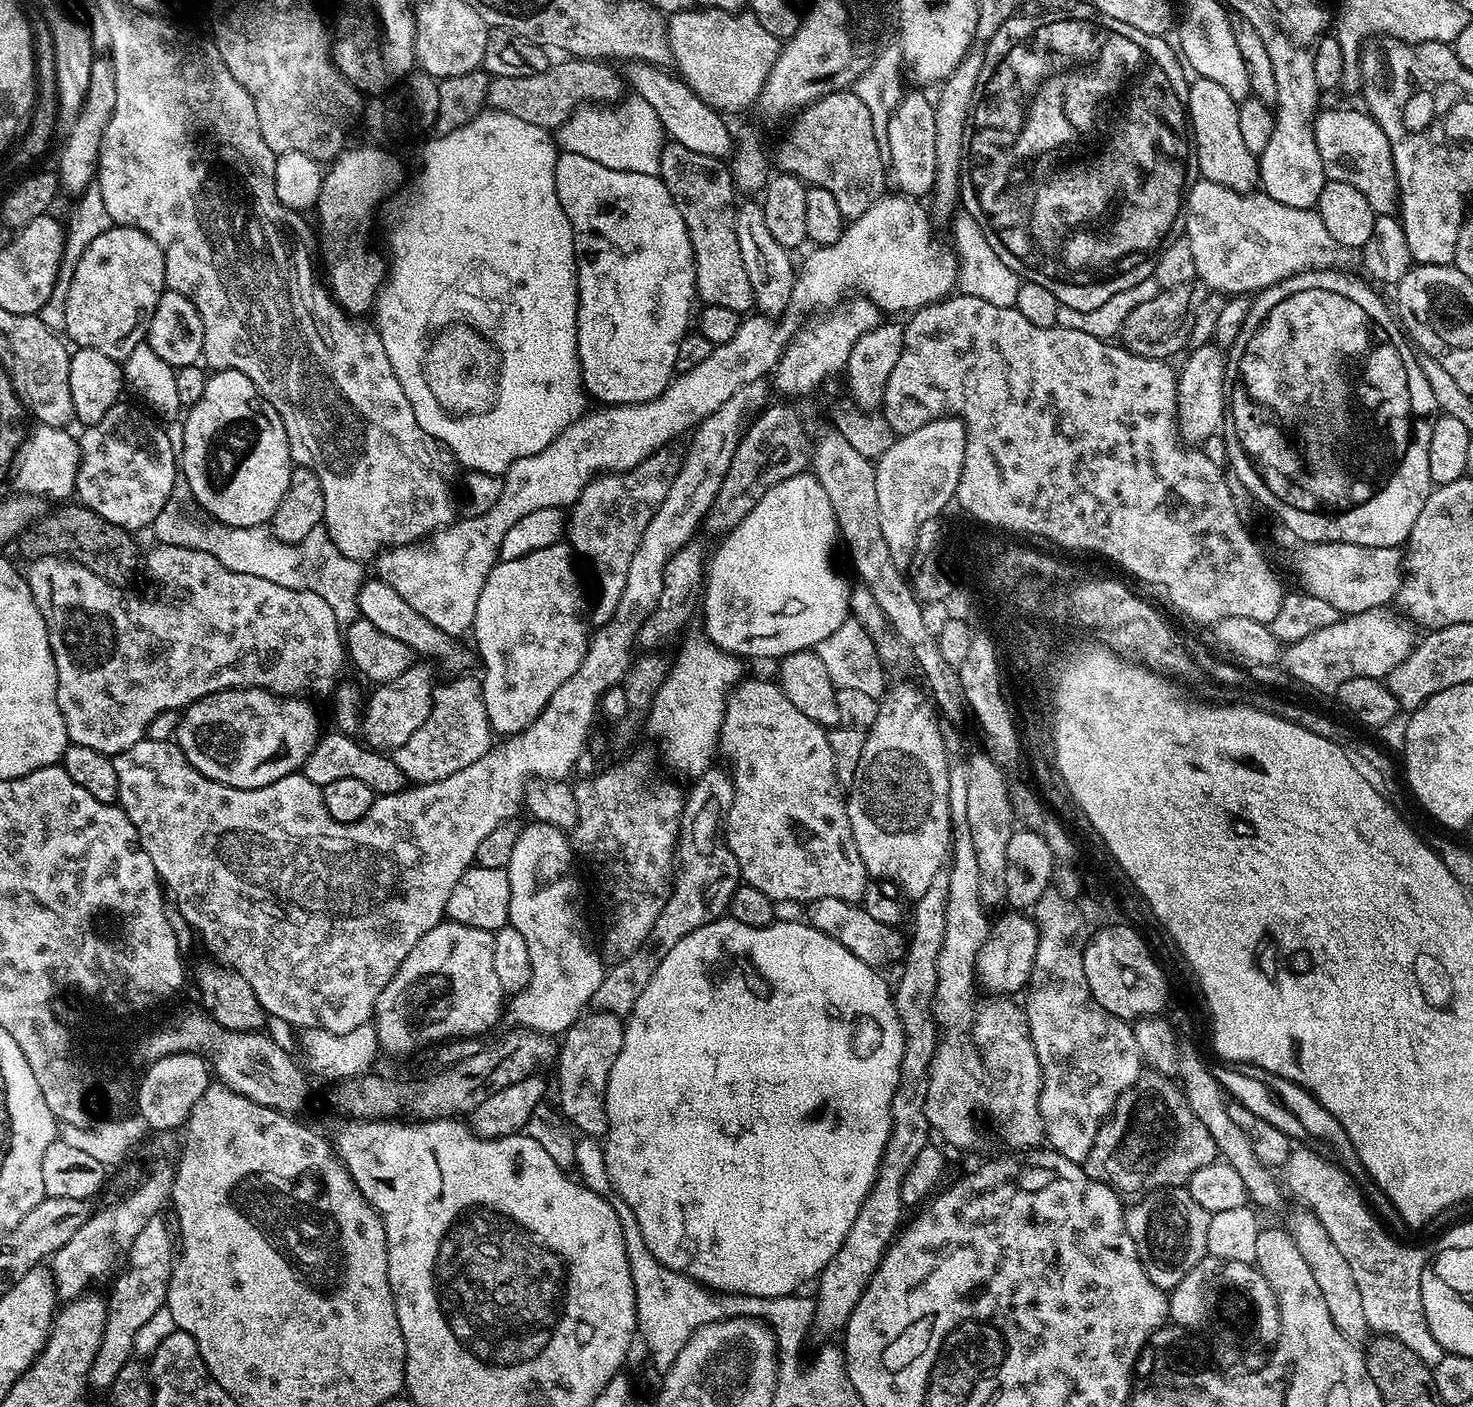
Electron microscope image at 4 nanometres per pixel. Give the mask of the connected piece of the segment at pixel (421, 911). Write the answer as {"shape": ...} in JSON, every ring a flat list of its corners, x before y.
{"shape":[[764,378,742,386,742,390,738,390,738,394,726,398,726,402,721,408,714,410,714,414,710,414,704,421,696,425,694,429,696,437,692,440,692,449,688,452,688,458,686,456,683,459,679,472,666,490,666,498,662,502,662,506,658,506,654,518,650,518,650,526,646,526,646,534,642,536,638,550,634,550,634,558,630,558,626,590,622,592,622,598,618,602,614,614,609,618,607,624,597,631,600,632,597,636,595,633,594,639,589,643,588,653,578,674,574,674,574,678,562,682,562,686,558,686,558,690,554,690,554,698,550,698,550,702,544,707,542,714,538,714,538,718,534,718,534,722,529,728,522,730,517,736,507,737,503,742,489,748,486,754,482,754,482,758,478,758,478,762,470,762,470,766,466,766,466,770,458,770,458,774,450,774,450,778,442,778,438,782,416,784,408,786,398,793,377,795,372,801,370,810,363,818,353,824,343,824,334,822,334,818,330,818,330,814,326,810,323,787,310,782,308,777,300,772,291,772,286,778,278,778,278,782,270,782,270,786,231,788,222,782,214,782,203,776,186,758,179,743,172,740,154,742,147,738,130,746,130,750,112,757,114,774,118,774,119,807,123,808,125,814,130,818,130,822,136,827,140,847,150,858,150,862,154,862,156,875,160,877,163,887,170,893,171,903,182,914,182,918,186,918,186,922,198,937,199,943,201,940,205,950,212,952,211,959,227,968,232,968,250,984,258,1002,268,1016,285,1019,296,1030,321,1028,324,1031,332,1031,336,1035,346,1035,350,1031,362,1027,363,1024,369,1023,376,1011,378,994,382,994,382,990,390,982,390,978,394,978,394,974,398,970,398,966,402,966,406,954,410,954,410,950,414,950,414,946,418,942,418,938,422,938,422,934,434,930,434,926,438,926,445,919,446,902,450,898,450,890,454,890,458,878,462,878,464,871,473,867,476,851,482,846,486,834,498,830,498,826,502,826,508,820,516,820,519,817,518,814,522,812,524,802,524,788,528,781,533,778,568,780,573,775,578,758,586,750,587,744,584,743,588,740,588,731,592,728,592,719,596,716,596,707,599,706,600,699,615,684,617,687,623,681,634,660,632,647,634,649,637,647,640,628,654,610,654,606,658,606,658,594,662,594,662,578,666,570,666,562,670,562,670,558,674,558,674,554,678,554,678,550,682,550,693,541,695,536,692,535,696,531,698,533,701,531,704,515,710,510,710,506,726,478,726,470,730,470,734,450,740,445,740,437,746,427,746,421,749,419,748,412,759,413,769,403,768,388,770,392,769,381]]}

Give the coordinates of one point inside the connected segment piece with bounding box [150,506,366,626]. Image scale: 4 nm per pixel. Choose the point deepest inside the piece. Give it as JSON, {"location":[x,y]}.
{"location":[315,565]}

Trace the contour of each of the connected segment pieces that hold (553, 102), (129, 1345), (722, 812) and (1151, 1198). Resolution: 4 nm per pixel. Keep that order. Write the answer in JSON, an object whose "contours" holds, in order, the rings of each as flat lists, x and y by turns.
{"contours":[[[564,58,561,64,553,63,542,74,530,74,526,78,502,78,493,76,488,82,487,107,497,112,514,114,514,118,522,118,522,122,530,122,539,128,557,130,575,114,576,110,585,102,596,106,611,106,625,95,626,84,621,73,616,72,611,63,600,60,586,60,583,58]],[[163,1215,150,1218,128,1251,126,1267,113,1279,110,1298,107,1297,106,1326,103,1327,102,1343,91,1362,88,1384,91,1389,107,1391,117,1380,122,1366,133,1357,134,1338,142,1328,167,1303,169,1278,174,1267,174,1238]],[[710,766,702,775,695,777,691,781,692,789,687,789,680,815,680,837,676,840,672,892,668,895,666,906,662,914,658,914,654,930,646,934,642,946,605,971,602,986,598,986,592,999,597,1009,627,1018,638,998,642,998,642,990,650,986,650,978,654,978,654,970,662,965,666,954,670,954,674,946,694,930,723,917,734,890,742,883,738,858,734,858,726,839,726,817,732,809,736,788,731,775,716,767]],[[1180,1186,1147,1193,1133,1204,1136,1205,1125,1211,1124,1221,1130,1238,1134,1238,1146,1278,1150,1278,1154,1286,1170,1290,1208,1256,1206,1230,1210,1214]]]}

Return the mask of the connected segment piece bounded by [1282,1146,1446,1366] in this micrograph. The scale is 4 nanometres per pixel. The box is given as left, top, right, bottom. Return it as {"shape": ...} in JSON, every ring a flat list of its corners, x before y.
{"shape":[[1293,1147,1284,1163,1283,1183,1301,1200,1305,1209,1313,1212,1325,1227,1338,1253,1346,1258,1354,1282,1361,1295,1363,1313,1373,1333,1389,1336,1412,1350,1423,1364,1436,1364,1446,1355,1443,1346,1430,1334,1430,1326,1422,1310,1422,1270,1426,1252,1420,1248,1403,1248,1395,1244,1366,1203,1353,1180,1339,1163,1319,1156,1312,1148]]}

